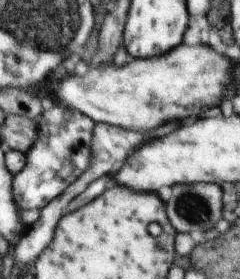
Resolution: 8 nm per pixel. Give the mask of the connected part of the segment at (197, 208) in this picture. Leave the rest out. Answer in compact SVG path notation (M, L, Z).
M178 184L170 191L166 213L177 232L204 233L223 218L223 193L219 184Z

